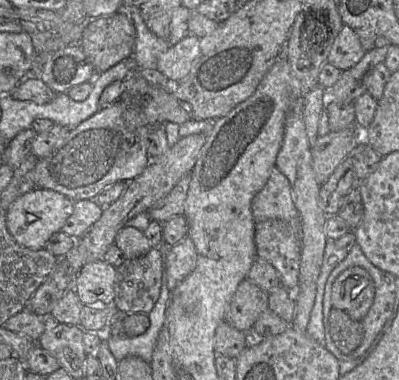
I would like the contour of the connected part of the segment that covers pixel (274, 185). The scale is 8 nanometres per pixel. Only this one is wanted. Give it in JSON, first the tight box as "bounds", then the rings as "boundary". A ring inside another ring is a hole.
{"bounds":[251,167,300,235],"boundary":[[[276,167],[272,169],[265,186],[254,196],[251,210],[256,223],[277,219],[291,226],[296,235],[300,235],[299,213],[289,180]]]}

